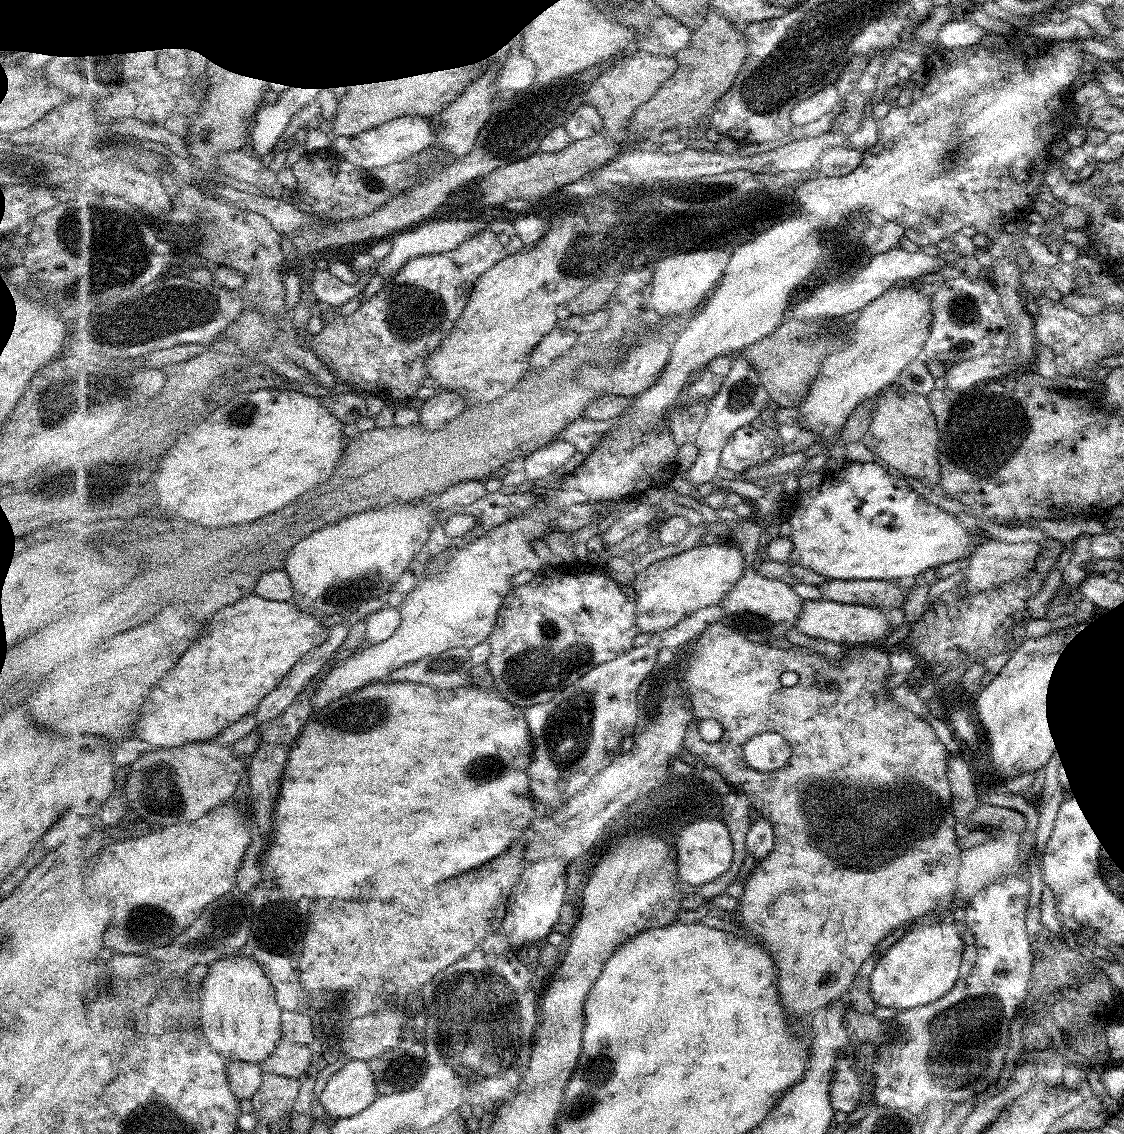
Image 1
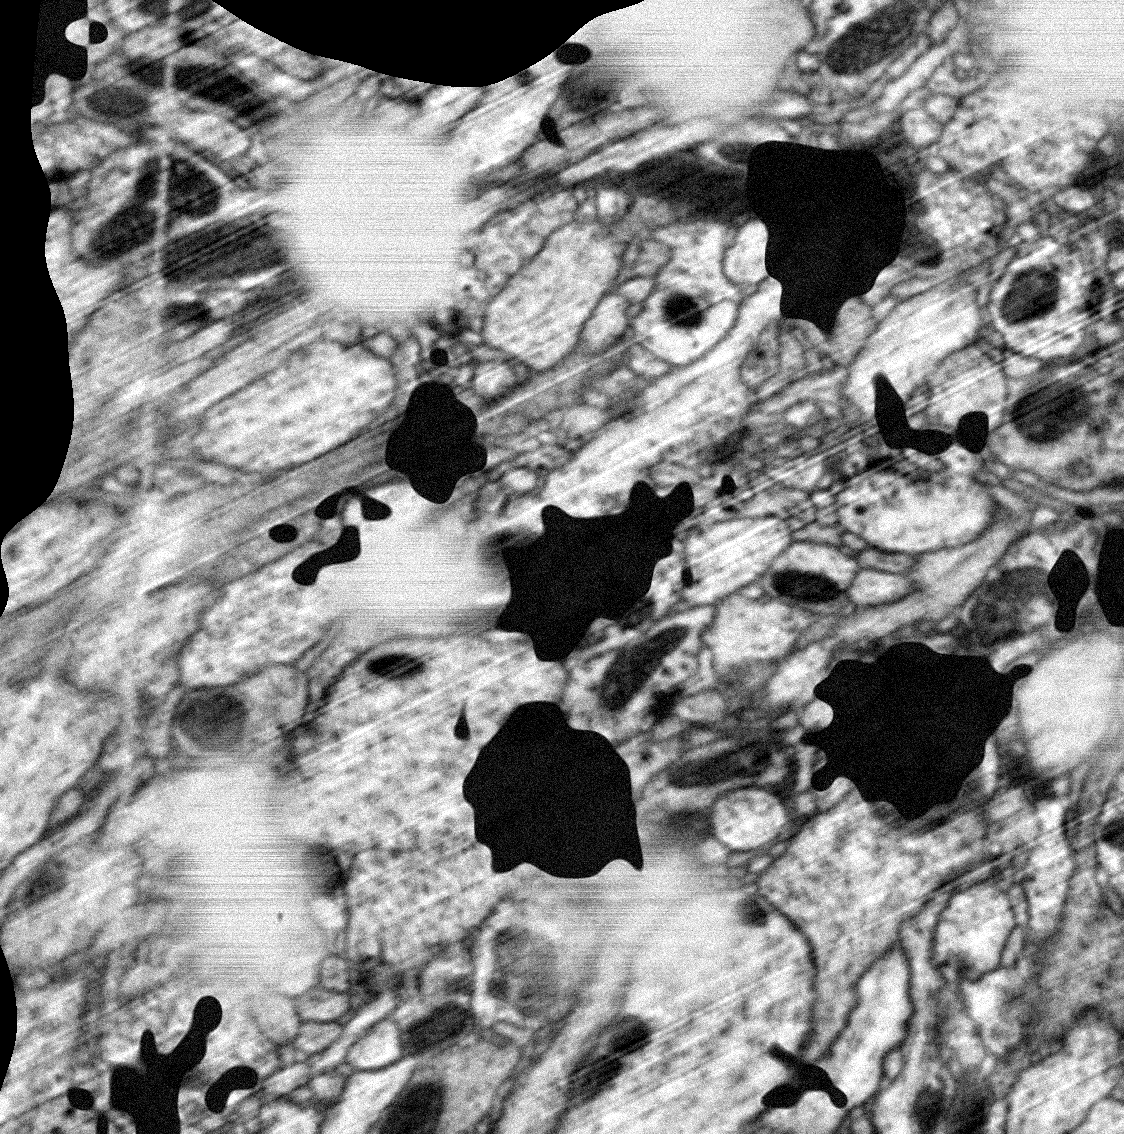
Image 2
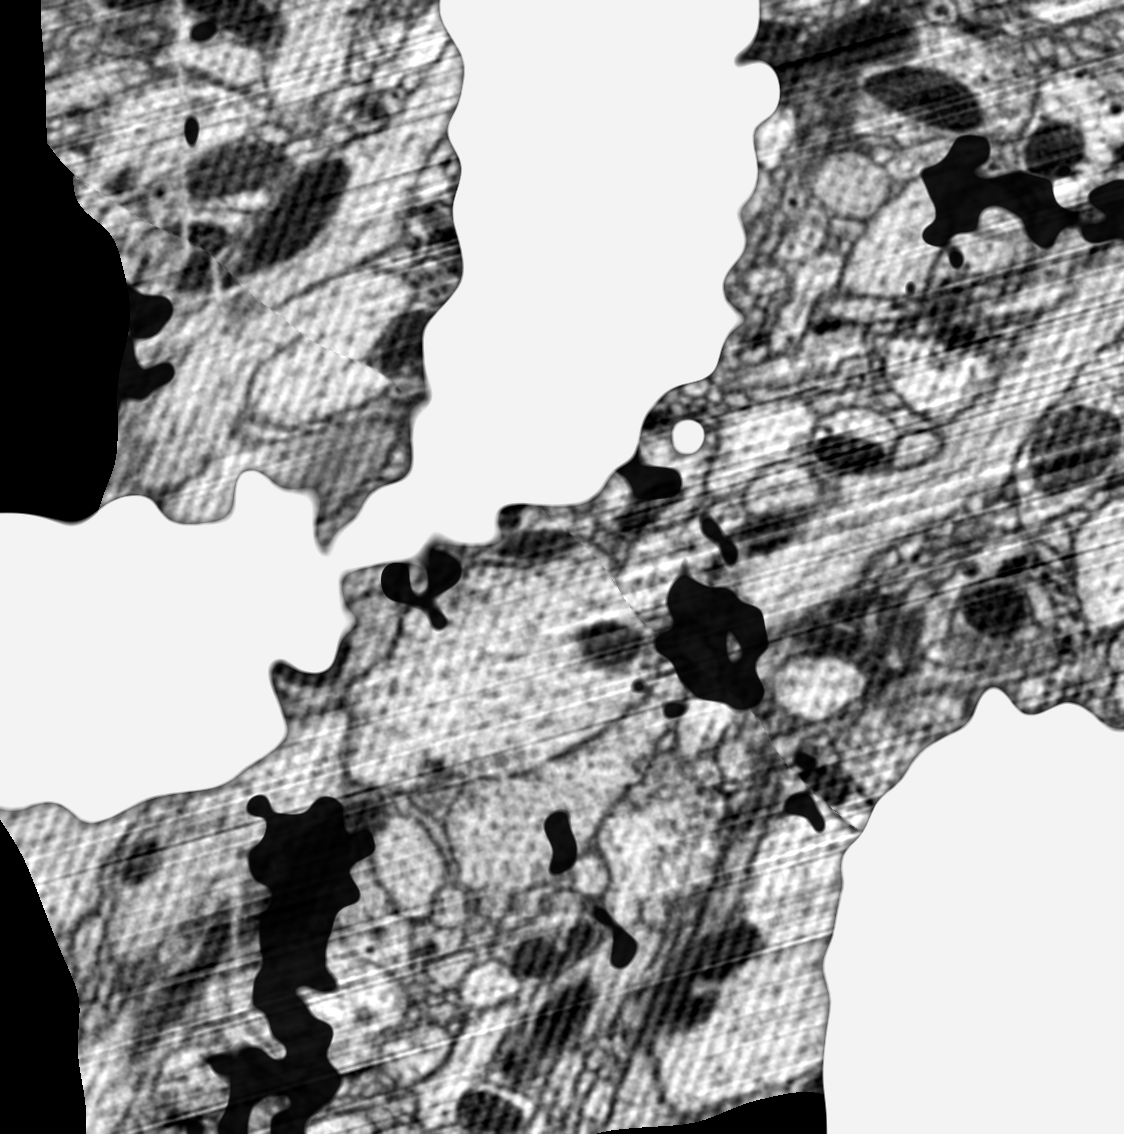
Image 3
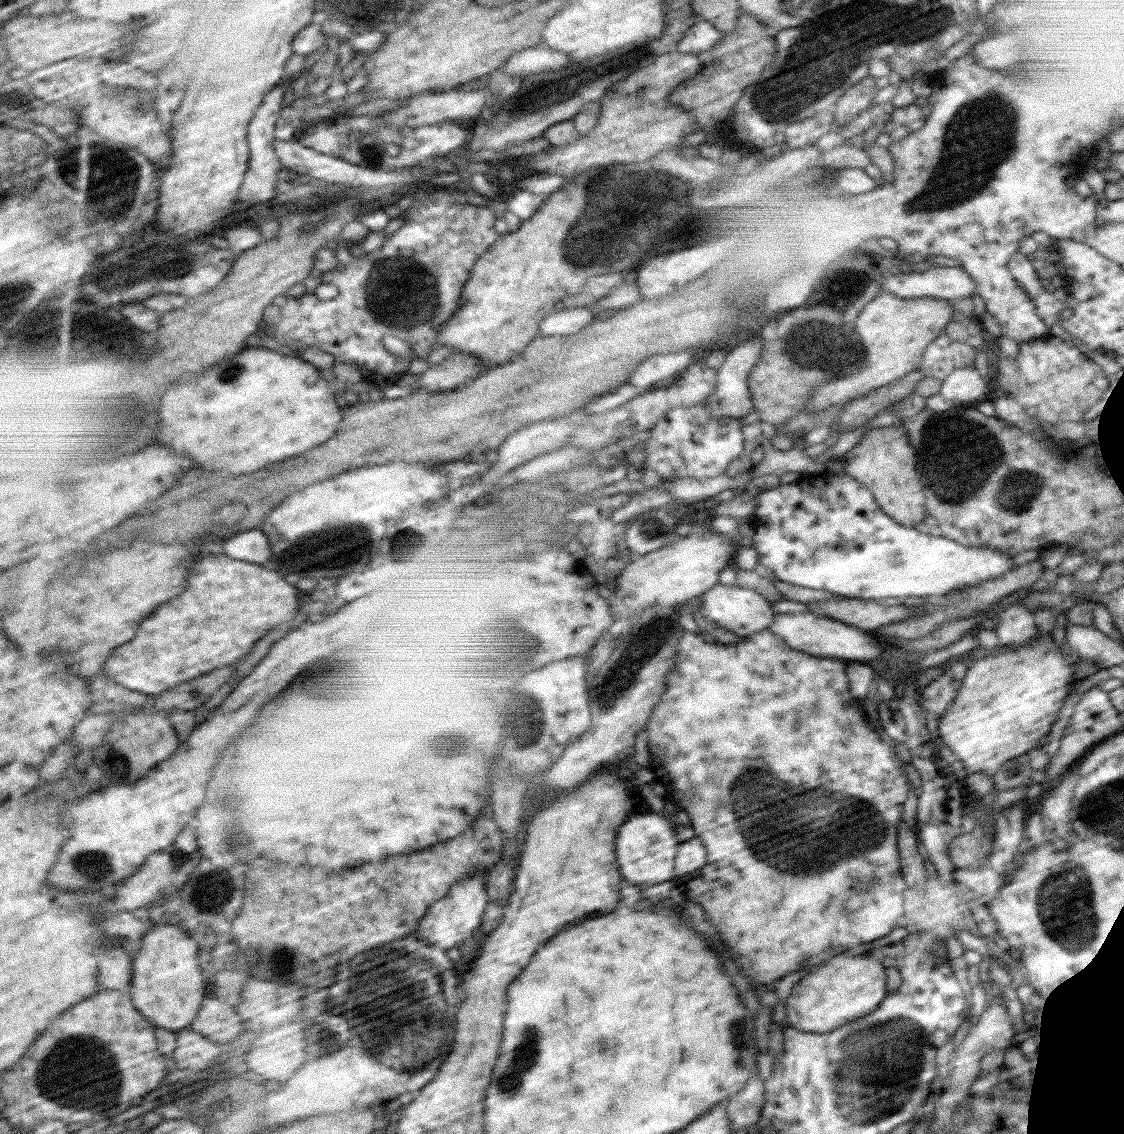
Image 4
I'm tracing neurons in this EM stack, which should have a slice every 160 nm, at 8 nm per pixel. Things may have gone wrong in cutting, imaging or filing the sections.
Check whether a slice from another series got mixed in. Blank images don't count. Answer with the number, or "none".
none

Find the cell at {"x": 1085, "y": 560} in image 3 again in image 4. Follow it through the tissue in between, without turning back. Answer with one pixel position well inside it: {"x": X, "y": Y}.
{"x": 1007, "y": 702}

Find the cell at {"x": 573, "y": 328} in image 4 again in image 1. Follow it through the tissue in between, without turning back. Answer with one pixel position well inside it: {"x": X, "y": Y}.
{"x": 559, "y": 342}

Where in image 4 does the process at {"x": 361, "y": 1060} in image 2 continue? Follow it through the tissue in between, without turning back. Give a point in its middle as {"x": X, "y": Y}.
{"x": 278, "y": 1055}

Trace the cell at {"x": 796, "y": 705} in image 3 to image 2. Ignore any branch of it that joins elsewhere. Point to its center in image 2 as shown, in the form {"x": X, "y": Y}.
{"x": 747, "y": 818}

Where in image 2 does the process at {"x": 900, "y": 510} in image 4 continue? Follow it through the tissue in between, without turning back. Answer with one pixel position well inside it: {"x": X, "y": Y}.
{"x": 969, "y": 391}

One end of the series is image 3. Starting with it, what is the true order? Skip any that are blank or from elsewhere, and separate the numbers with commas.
3, 2, 1, 4

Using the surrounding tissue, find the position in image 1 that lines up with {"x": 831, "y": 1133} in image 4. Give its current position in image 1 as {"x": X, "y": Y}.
{"x": 917, "y": 1114}

